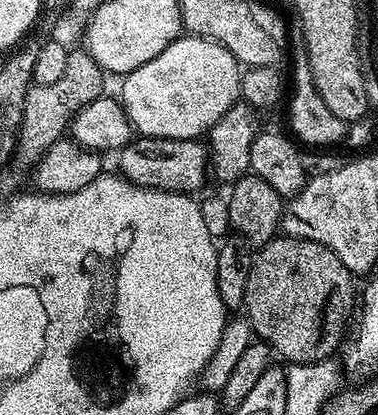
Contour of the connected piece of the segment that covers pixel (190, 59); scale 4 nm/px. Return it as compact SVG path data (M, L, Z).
M179 36L156 60L121 79L120 101L131 127L148 138L201 139L239 101L240 63L218 42Z

